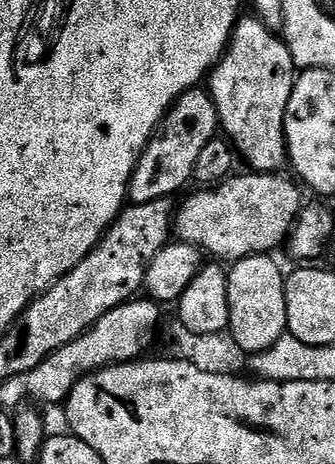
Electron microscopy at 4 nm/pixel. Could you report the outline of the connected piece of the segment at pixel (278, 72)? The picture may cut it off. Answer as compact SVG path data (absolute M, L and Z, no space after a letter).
M254 16L240 17L230 34L223 57L215 63L210 75L209 93L219 118L219 130L237 151L238 157L248 162L255 172L273 174L288 165L287 140L283 137L283 116L297 77L297 67L286 42L276 31L265 28Z

